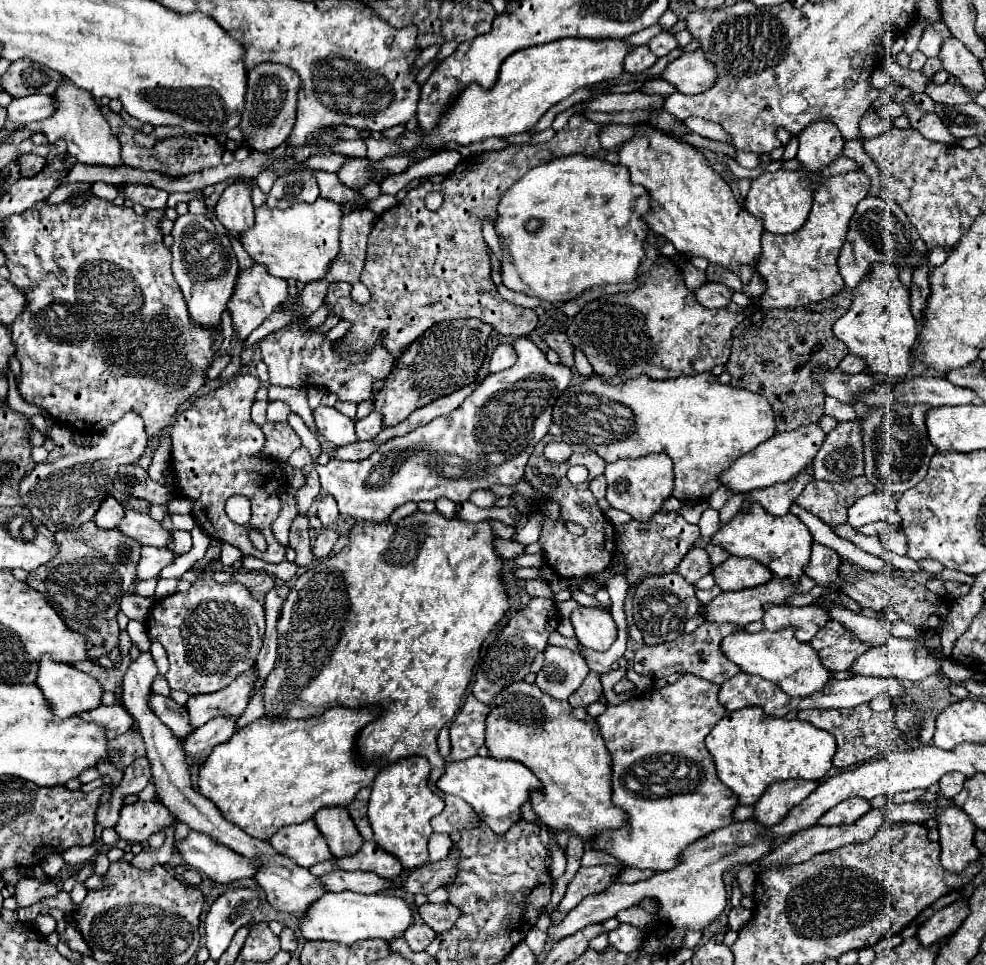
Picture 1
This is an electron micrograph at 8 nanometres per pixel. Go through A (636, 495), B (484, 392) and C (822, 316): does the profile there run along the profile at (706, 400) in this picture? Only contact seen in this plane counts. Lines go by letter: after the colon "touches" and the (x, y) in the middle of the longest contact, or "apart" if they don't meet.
A: touches (650, 454)
B: touches (555, 402)
C: touches (761, 396)

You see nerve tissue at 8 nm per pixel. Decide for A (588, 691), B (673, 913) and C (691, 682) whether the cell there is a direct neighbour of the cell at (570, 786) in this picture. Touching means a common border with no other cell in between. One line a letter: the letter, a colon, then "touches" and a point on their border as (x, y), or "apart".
A: touches (574, 706)
B: apart
C: touches (611, 786)

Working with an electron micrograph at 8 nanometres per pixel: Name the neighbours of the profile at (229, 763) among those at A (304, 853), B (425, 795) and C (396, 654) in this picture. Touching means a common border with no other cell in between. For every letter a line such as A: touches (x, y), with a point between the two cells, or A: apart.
A: touches (289, 824)
B: touches (375, 776)
C: touches (332, 708)

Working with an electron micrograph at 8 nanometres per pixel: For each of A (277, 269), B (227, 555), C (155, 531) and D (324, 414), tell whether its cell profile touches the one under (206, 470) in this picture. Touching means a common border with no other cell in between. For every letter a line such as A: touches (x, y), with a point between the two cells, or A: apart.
A: apart
B: touches (237, 549)
C: apart
D: apart

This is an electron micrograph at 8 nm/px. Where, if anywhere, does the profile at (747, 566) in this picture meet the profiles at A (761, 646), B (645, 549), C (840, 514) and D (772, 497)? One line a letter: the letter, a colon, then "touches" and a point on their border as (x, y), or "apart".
A: apart
B: apart
C: apart
D: apart

